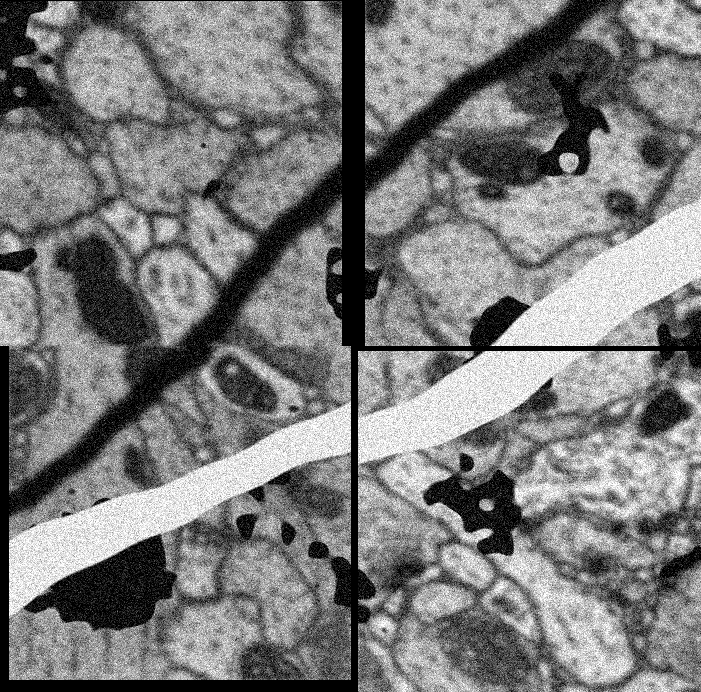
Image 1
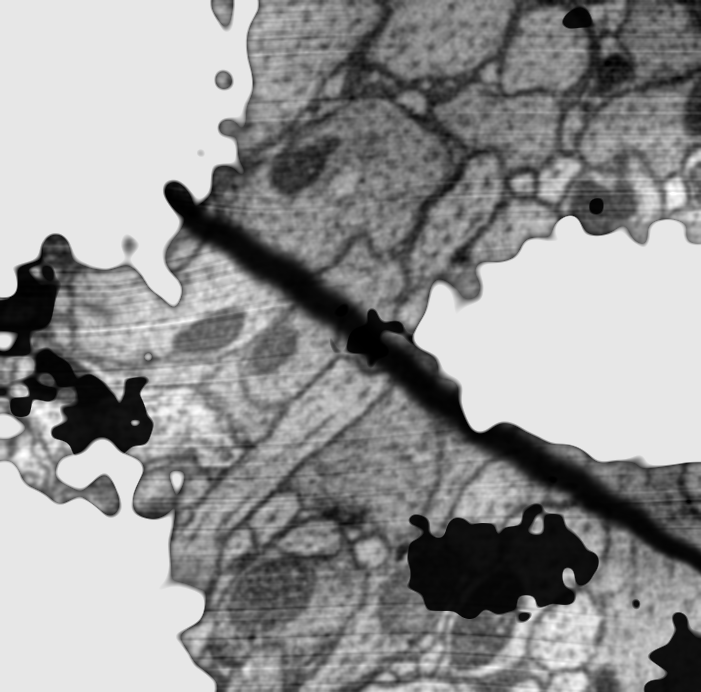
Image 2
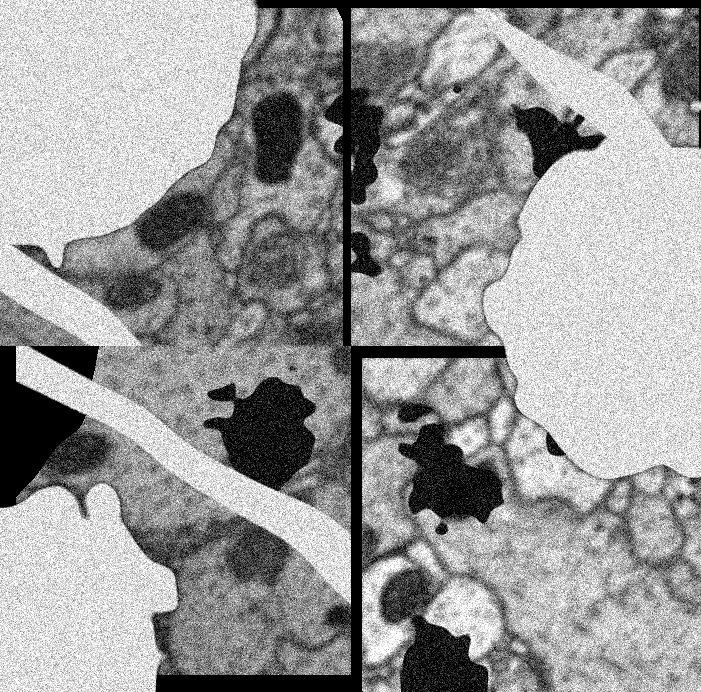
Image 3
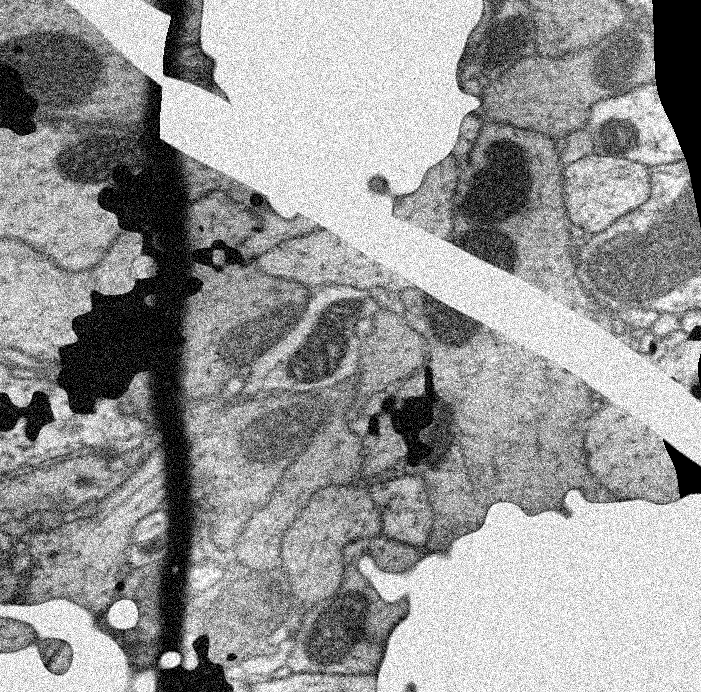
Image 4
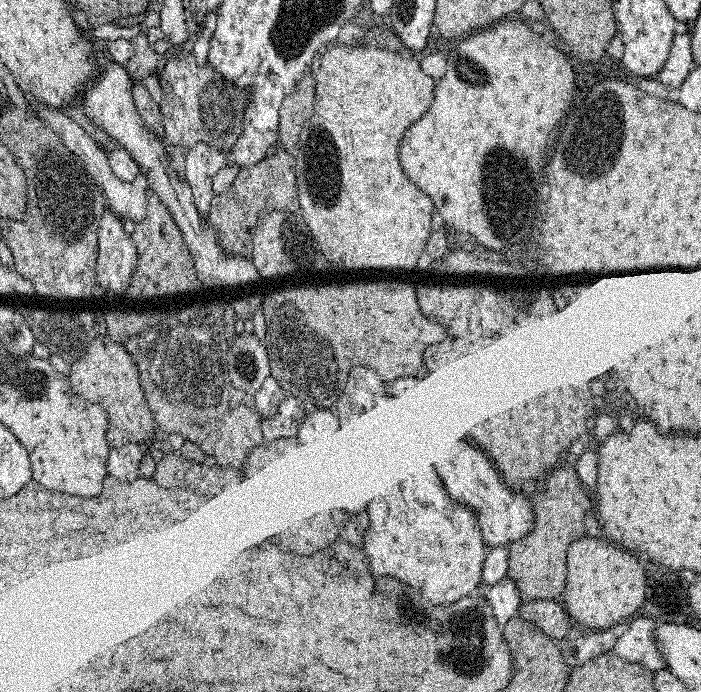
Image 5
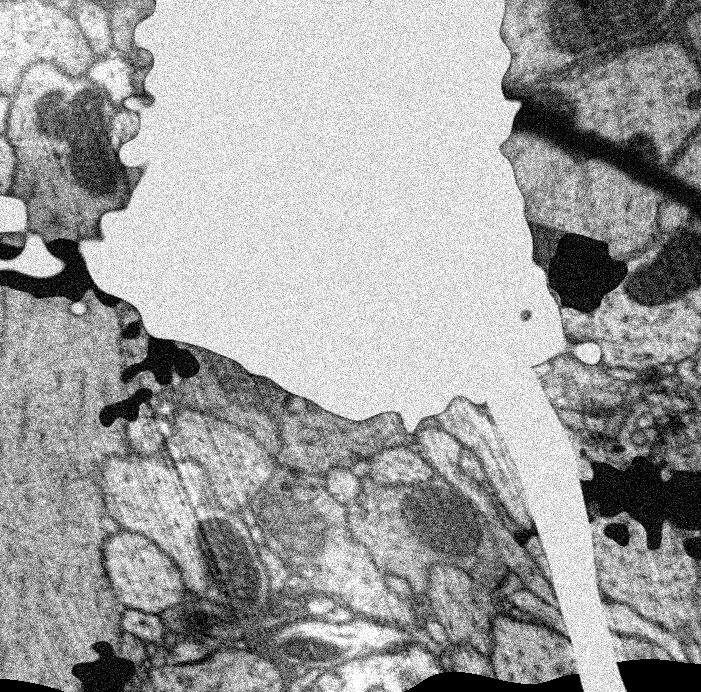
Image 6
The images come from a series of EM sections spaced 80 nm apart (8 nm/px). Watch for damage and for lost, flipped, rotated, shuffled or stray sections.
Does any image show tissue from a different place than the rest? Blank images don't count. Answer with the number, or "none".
none

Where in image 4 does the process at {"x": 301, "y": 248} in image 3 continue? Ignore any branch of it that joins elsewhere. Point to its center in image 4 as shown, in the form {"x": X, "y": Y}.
{"x": 67, "y": 486}

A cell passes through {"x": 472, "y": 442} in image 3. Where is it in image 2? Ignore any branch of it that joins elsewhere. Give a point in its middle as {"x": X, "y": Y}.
{"x": 551, "y": 184}

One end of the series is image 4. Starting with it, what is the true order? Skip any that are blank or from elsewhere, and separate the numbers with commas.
4, 1, 2, 6, 5, 3

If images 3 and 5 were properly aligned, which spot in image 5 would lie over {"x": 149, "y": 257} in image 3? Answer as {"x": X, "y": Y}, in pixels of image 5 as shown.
{"x": 316, "y": 215}

